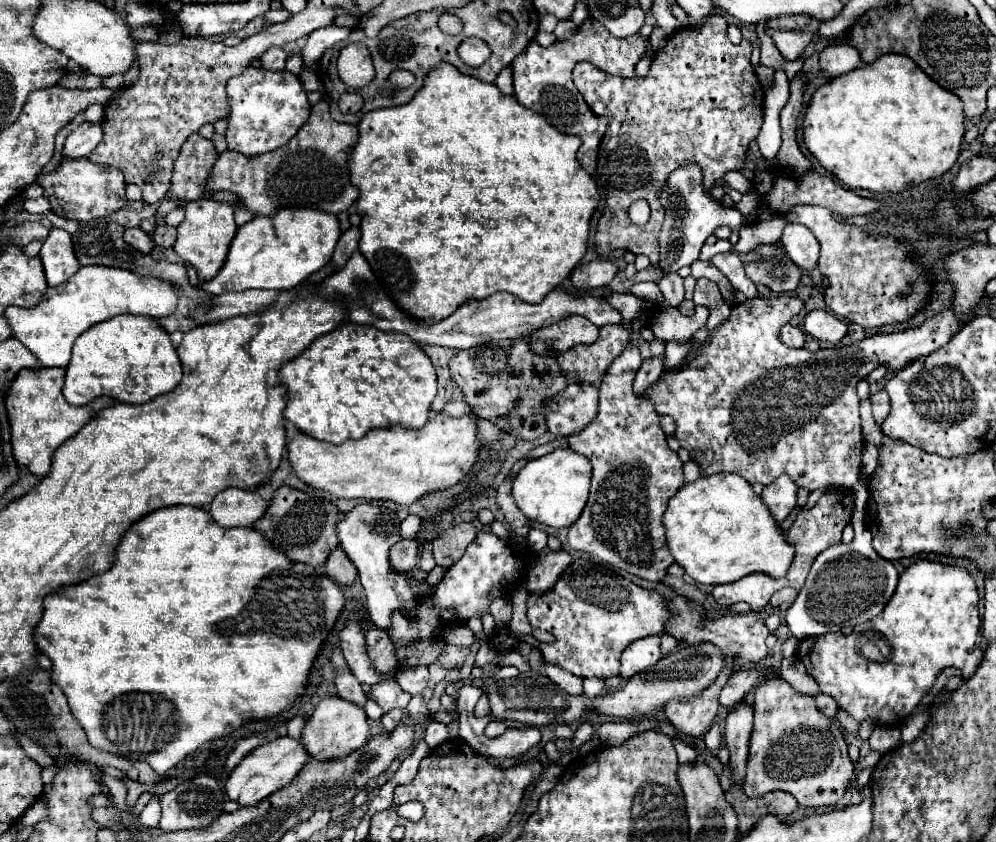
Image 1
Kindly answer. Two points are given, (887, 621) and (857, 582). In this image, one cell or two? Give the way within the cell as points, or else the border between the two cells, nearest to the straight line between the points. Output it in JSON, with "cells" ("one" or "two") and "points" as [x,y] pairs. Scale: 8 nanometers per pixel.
{"cells":"two","points":[[854,628],[864,625],[864,622],[872,621],[872,618],[878,617],[882,613],[882,610],[888,605],[890,598],[896,591],[899,575]]}

